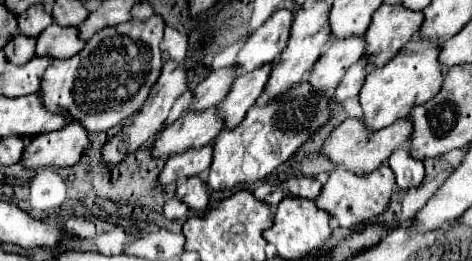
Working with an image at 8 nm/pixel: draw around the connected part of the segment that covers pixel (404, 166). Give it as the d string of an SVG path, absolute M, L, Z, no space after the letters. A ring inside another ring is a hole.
M402 145L398 151L394 151L388 159L388 165L396 175L396 183L400 189L418 187L424 179L424 165L422 161L408 157L408 145Z

